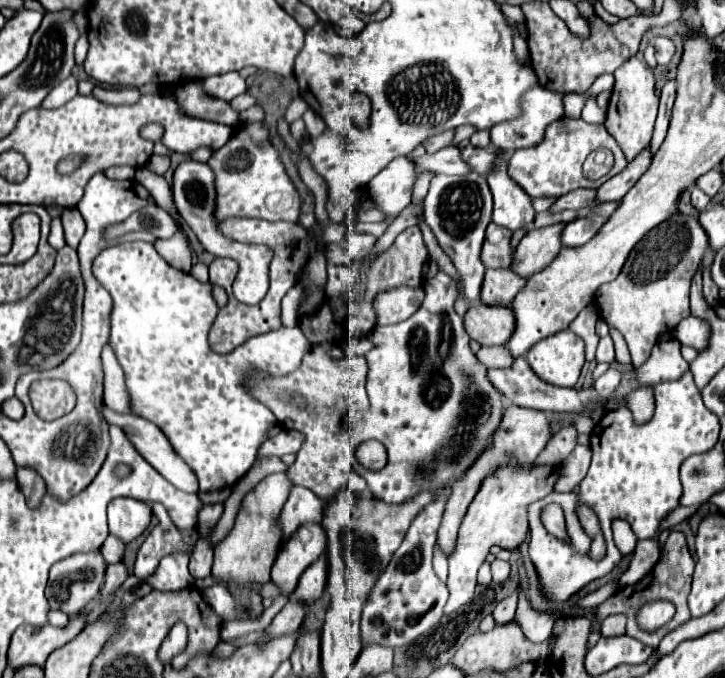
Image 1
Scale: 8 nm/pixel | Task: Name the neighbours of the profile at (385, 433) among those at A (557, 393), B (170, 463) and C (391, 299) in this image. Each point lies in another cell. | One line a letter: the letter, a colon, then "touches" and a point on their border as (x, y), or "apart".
A: touches (496, 387)
B: apart
C: touches (410, 315)

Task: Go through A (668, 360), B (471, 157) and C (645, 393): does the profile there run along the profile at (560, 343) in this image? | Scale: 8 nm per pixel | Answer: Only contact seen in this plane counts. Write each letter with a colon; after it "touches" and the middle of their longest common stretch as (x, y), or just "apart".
A: apart
B: apart
C: apart

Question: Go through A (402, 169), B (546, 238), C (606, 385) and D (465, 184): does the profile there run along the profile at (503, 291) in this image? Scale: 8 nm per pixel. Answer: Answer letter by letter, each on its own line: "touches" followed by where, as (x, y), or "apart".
A: apart
B: touches (518, 273)
C: apart
D: touches (482, 285)

